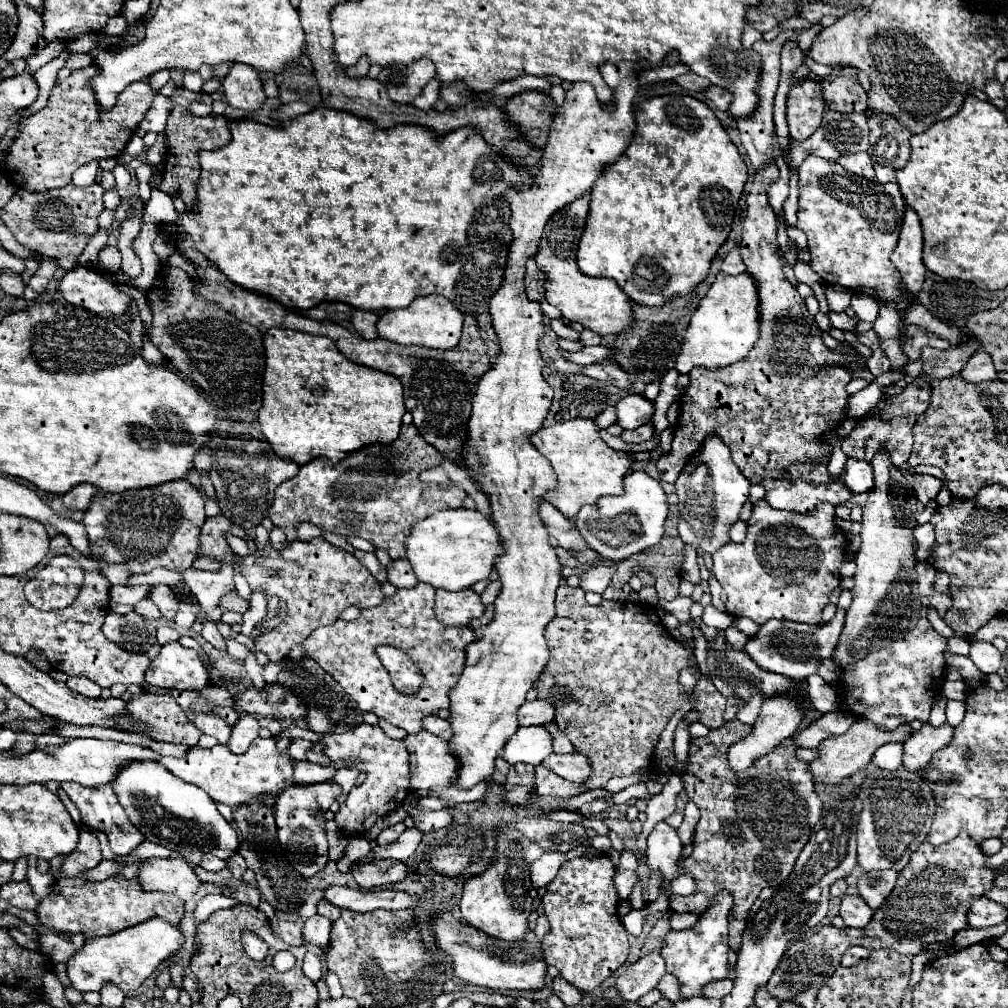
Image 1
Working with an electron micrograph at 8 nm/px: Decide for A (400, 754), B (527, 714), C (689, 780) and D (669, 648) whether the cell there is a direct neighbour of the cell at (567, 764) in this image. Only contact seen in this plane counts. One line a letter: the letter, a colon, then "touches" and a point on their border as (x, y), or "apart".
A: apart
B: apart
C: apart
D: touches (588, 764)

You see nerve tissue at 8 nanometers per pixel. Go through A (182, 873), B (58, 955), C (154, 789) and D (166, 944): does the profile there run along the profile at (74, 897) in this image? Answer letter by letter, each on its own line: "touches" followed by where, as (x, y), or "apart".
A: touches (158, 891)
B: touches (65, 932)
C: apart
D: touches (133, 925)

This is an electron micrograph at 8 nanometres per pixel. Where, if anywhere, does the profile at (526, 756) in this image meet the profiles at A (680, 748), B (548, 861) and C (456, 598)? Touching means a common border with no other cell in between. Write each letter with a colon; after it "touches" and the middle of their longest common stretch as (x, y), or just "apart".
A: apart
B: apart
C: apart

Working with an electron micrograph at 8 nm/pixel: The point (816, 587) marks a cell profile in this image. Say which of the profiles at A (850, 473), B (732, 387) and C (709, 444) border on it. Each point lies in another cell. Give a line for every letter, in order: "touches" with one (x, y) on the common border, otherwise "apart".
A: apart
B: touches (795, 511)
C: touches (719, 547)

